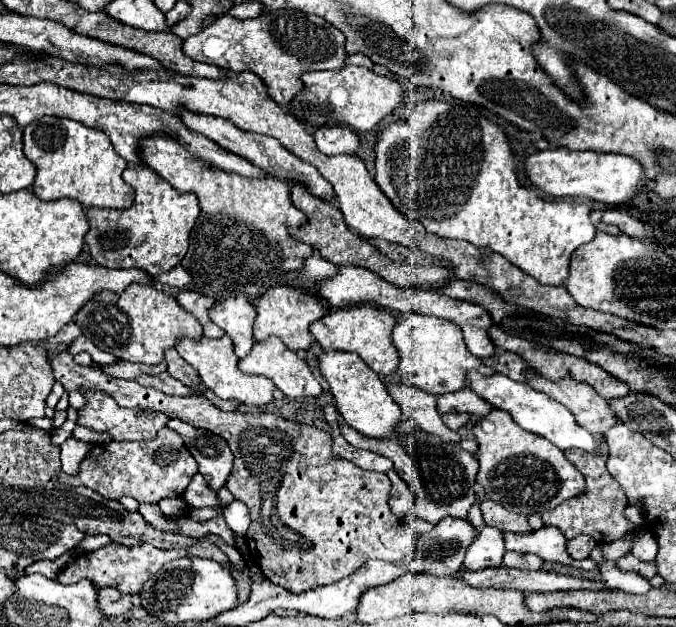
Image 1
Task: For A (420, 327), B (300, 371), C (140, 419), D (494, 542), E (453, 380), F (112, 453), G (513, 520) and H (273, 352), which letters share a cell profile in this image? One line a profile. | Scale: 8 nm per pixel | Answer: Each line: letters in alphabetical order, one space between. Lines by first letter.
A E
B H
C
D
F
G

